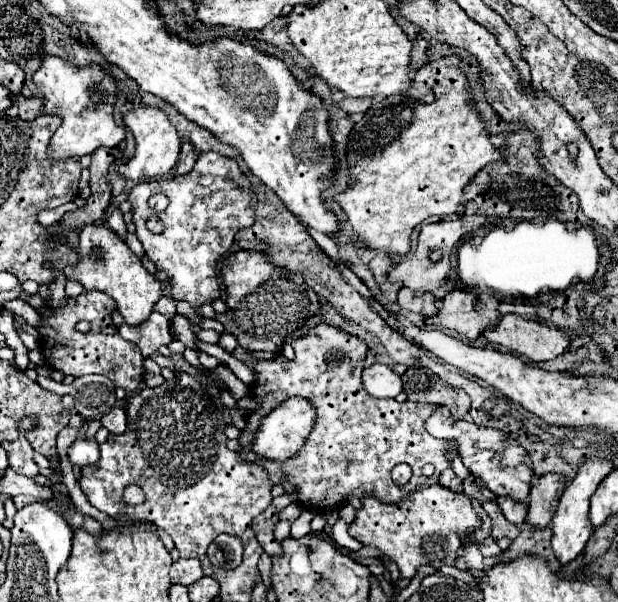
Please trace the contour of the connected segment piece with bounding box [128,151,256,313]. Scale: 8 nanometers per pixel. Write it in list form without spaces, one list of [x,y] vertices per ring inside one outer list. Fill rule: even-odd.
[[[216,151],[202,153],[198,155],[196,165],[190,173],[152,179],[150,183],[136,185],[128,193],[128,201],[134,209],[136,235],[144,245],[146,255],[154,263],[158,263],[158,269],[166,271],[168,279],[172,281],[172,297],[176,301],[188,301],[196,309],[196,313],[198,307],[220,299],[218,261],[226,251],[230,251],[234,235],[240,229],[254,225],[256,199],[252,183],[240,171],[238,161]],[[158,191],[162,191],[170,199],[170,205],[162,213],[158,213],[164,223],[164,231],[160,235],[154,235],[146,229],[148,217],[154,215],[146,201]]]

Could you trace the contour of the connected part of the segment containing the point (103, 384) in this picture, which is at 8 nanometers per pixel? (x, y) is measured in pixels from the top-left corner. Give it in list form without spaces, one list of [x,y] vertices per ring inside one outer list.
[[[41,375],[36,381],[44,389],[60,396],[72,395],[76,403],[76,411],[84,419],[100,417],[106,411],[110,411],[116,403],[114,383],[104,375],[82,375],[82,377],[76,377],[69,385]]]

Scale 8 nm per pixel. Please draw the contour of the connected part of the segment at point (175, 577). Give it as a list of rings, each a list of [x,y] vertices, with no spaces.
[[[178,559],[172,565],[172,583],[182,583],[182,585],[192,585],[194,581],[202,579],[202,565],[198,559]]]

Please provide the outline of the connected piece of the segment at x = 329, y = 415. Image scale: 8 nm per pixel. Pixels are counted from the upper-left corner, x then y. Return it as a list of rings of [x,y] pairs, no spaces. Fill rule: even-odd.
[[[318,323],[314,329],[294,339],[292,347],[296,351],[292,361],[260,361],[254,367],[256,383],[250,389],[262,407],[248,417],[248,429],[244,429],[240,443],[246,447],[246,439],[258,431],[262,415],[270,413],[278,403],[292,397],[304,397],[312,403],[316,411],[314,431],[306,437],[302,451],[298,451],[294,459],[286,459],[286,463],[262,461],[266,469],[272,469],[274,483],[288,481],[298,487],[302,507],[326,511],[346,503],[344,499],[348,495],[362,499],[372,493],[384,503],[396,503],[406,497],[406,489],[394,485],[390,477],[394,465],[408,463],[412,467],[408,493],[424,483],[436,483],[438,475],[450,467],[446,449],[456,443],[440,441],[424,429],[424,421],[434,413],[434,405],[378,399],[362,387],[362,371],[368,351],[368,345],[362,339],[328,323]]]

